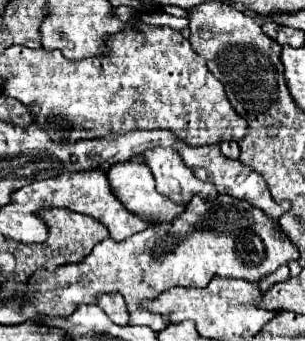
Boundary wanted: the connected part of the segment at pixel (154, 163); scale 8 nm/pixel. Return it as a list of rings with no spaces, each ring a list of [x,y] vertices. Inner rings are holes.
[[[146,149],[142,153],[142,159],[154,173],[158,193],[166,195],[172,201],[188,203],[198,193],[202,193],[204,197],[214,197],[218,193],[214,185],[198,181],[174,149]]]

